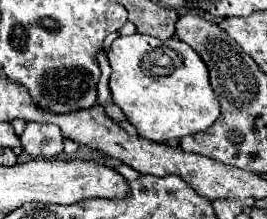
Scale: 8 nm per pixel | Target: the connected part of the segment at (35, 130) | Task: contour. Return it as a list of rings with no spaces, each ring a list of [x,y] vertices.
[[[31,121],[21,135],[21,147],[35,159],[53,159],[63,153],[63,133],[57,125]]]

